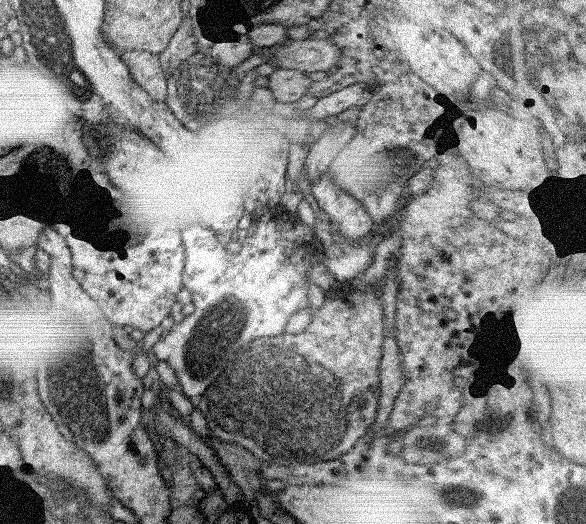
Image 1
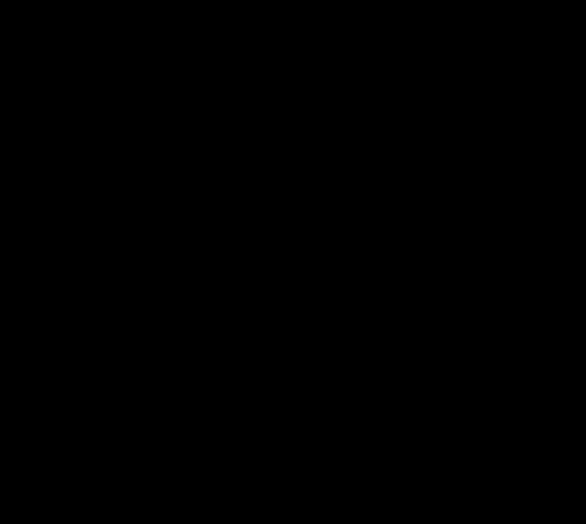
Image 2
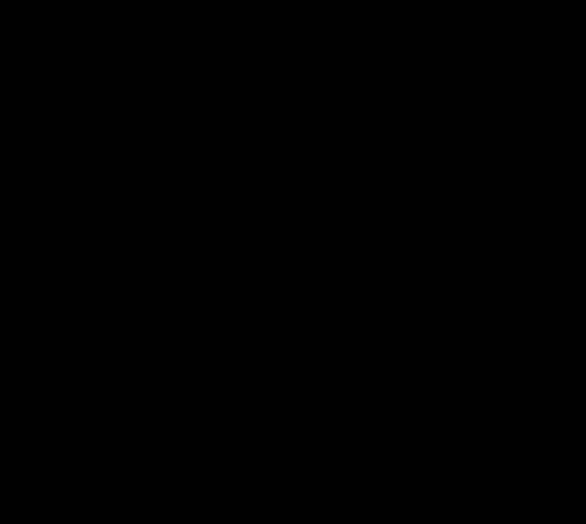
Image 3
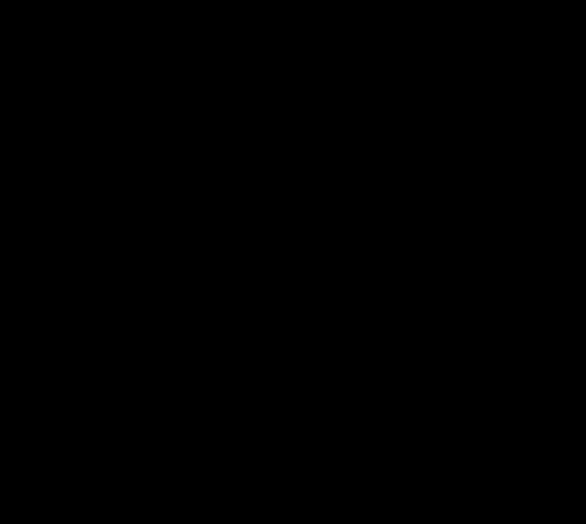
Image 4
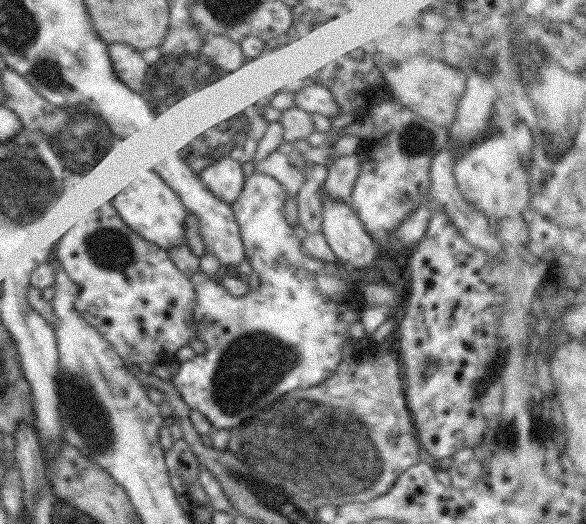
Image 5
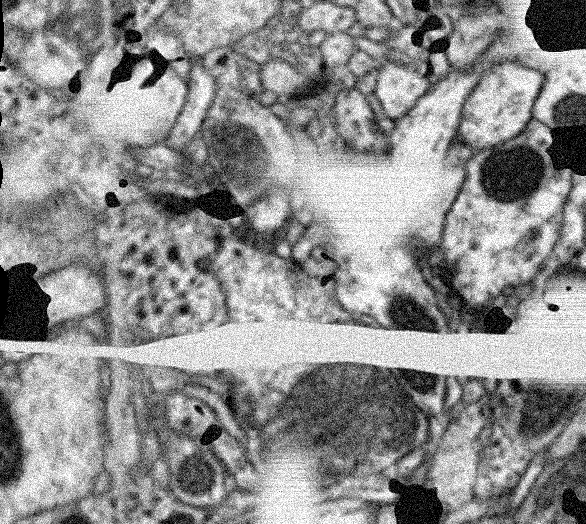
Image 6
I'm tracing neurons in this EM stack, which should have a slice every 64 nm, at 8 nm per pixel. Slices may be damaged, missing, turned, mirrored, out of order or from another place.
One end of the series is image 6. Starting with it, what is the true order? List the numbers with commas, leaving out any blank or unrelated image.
6, 1, 5

